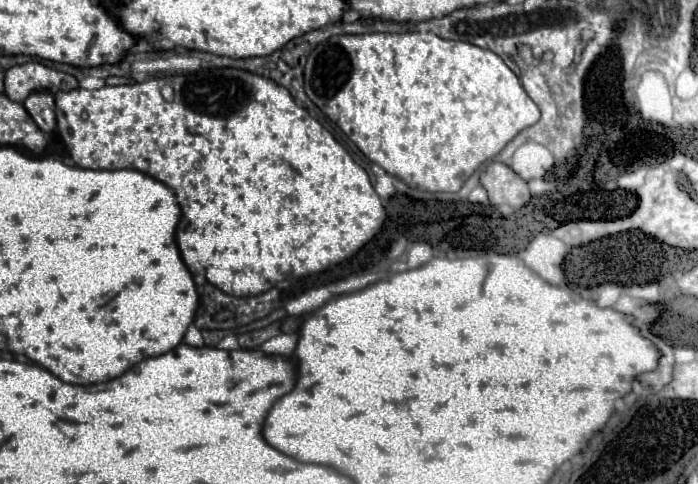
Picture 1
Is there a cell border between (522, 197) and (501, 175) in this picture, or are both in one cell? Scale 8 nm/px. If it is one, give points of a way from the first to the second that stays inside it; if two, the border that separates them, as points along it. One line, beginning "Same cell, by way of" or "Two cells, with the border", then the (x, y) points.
Same cell, by way of (516, 182)

